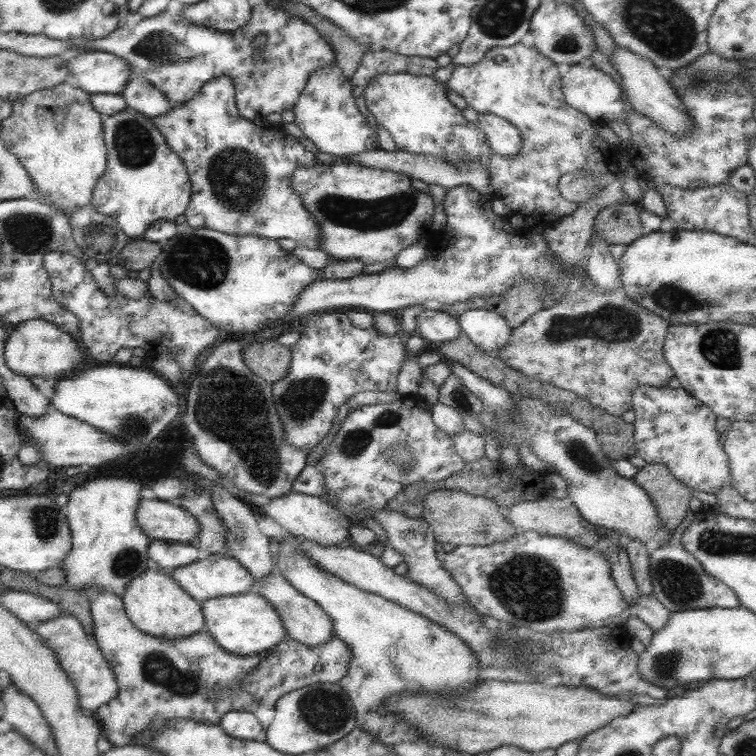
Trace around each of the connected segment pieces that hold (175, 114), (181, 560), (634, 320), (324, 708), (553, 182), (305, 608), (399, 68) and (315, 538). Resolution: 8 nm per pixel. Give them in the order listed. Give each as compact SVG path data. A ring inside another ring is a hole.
M231 78L209 80L207 84L201 86L201 90L197 92L197 96L193 96L193 100L185 102L183 106L171 106L169 112L153 118L151 122L153 122L153 126L159 130L159 134L165 138L167 148L169 148L171 152L175 152L175 154L181 158L181 162L185 164L185 168L187 168L189 186L191 186L189 206L187 206L187 210L185 210L185 214L183 214L183 216L185 216L185 222L187 222L187 224L185 224L187 228L207 228L207 230L221 232L221 234L231 234L231 236L259 236L259 238L263 238L263 240L273 240L273 242L287 238L287 240L293 240L295 244L303 244L303 246L309 248L309 250L319 250L319 236L321 236L319 230L317 230L319 226L315 226L313 218L305 212L305 208L301 206L301 200L299 200L299 198L293 194L293 190L291 190L293 172L295 172L297 168L313 168L313 166L317 166L315 154L307 152L307 150L303 148L303 144L299 144L299 138L293 138L293 136L289 136L289 134L285 134L285 132L279 132L279 130L277 130L277 132L273 130L273 132L265 134L263 130L257 128L257 124L251 124L249 120L241 118L239 112L237 112L237 104L235 104L235 84L233 84Z
M151 540L147 546L147 558L151 558L165 572L173 572L175 568L183 568L187 564L197 562L197 548L191 544L169 542L169 540Z
M581 284L575 290L569 290L569 294L561 300L555 300L545 310L529 316L521 326L513 328L509 334L509 342L497 352L497 356L509 368L527 378L555 386L559 390L573 392L593 406L601 408L603 412L611 416L621 416L625 410L631 410L633 390L637 390L639 386L663 388L673 378L673 372L663 356L663 342L667 332L667 322L629 300L623 288L599 290L591 284Z
M339 682L335 684L307 684L305 688L297 688L285 696L281 696L275 702L275 716L271 720L271 724L265 730L265 742L275 748L277 752L285 752L285 754L301 754L301 752L311 752L317 748L325 748L333 742L337 742L339 738L343 738L347 732L353 732L357 718L355 718L355 710L351 700L341 692Z
M523 44L491 48L481 62L453 68L451 78L443 86L461 96L469 108L477 110L479 116L499 116L521 132L521 148L513 158L491 154L485 166L495 198L501 200L511 214L525 218L537 216L545 220L561 220L573 214L577 204L563 200L557 192L559 178L569 172L589 170L597 190L619 180L619 150L597 136L589 116L565 104L557 64L541 52ZM497 54L505 58L501 64L493 60Z
M267 574L265 578L261 578L261 592L259 594L275 608L277 616L283 622L287 640L295 640L295 642L307 644L307 646L319 646L319 644L325 644L327 640L333 638L333 628L331 628L333 622L325 614L325 610L321 610L321 606L317 606L313 600L309 600L299 590L295 590L281 574Z
M367 50L365 56L359 60L357 70L349 78L353 86L353 98L359 98L365 90L365 86L385 72L403 72L411 76L433 76L439 66L433 58L421 58L421 56L401 56L395 52L371 52Z
M285 494L279 498L269 500L265 506L261 506L261 516L259 518L271 518L277 522L281 528L289 532L289 536L301 540L309 540L311 544L321 544L321 546L347 546L349 540L349 528L351 522L347 516L343 516L337 508L333 508L325 498L317 496L307 496L307 494Z

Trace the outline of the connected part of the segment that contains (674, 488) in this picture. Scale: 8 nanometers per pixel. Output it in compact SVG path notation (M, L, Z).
M645 464L631 480L637 482L651 498L661 526L673 532L689 510L687 504L693 498L691 488L673 478L669 468L663 464Z

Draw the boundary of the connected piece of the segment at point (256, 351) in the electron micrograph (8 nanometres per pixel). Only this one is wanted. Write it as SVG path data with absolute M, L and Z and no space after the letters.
M265 340L261 344L253 342L243 350L243 362L255 376L273 384L287 376L291 364L291 350L273 340Z

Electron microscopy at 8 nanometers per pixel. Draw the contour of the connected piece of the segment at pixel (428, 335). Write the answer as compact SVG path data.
M425 308L423 312L417 314L415 318L417 322L417 330L415 334L419 334L427 344L431 342L449 342L455 340L461 332L457 326L457 318L439 312L437 308Z

